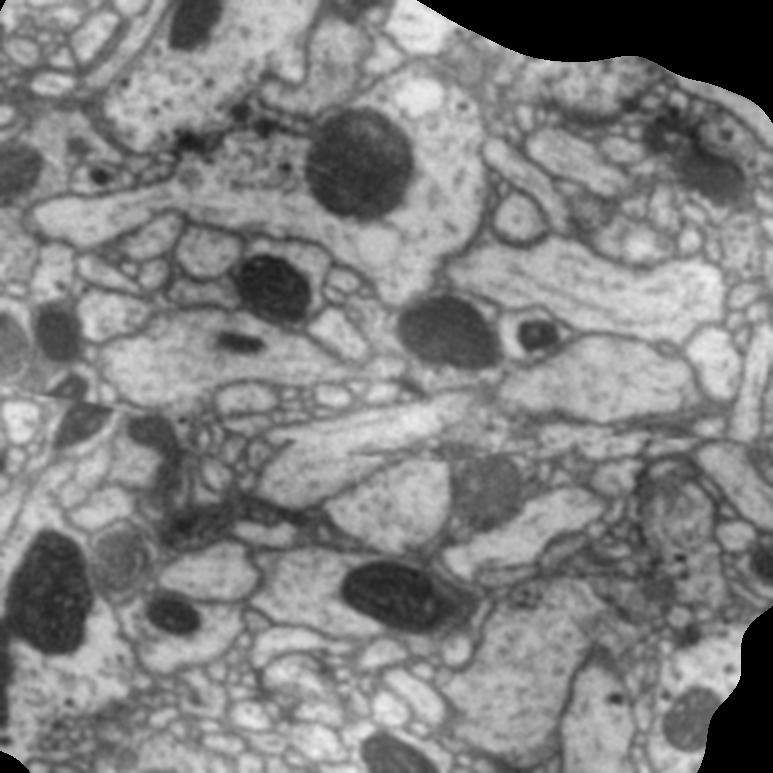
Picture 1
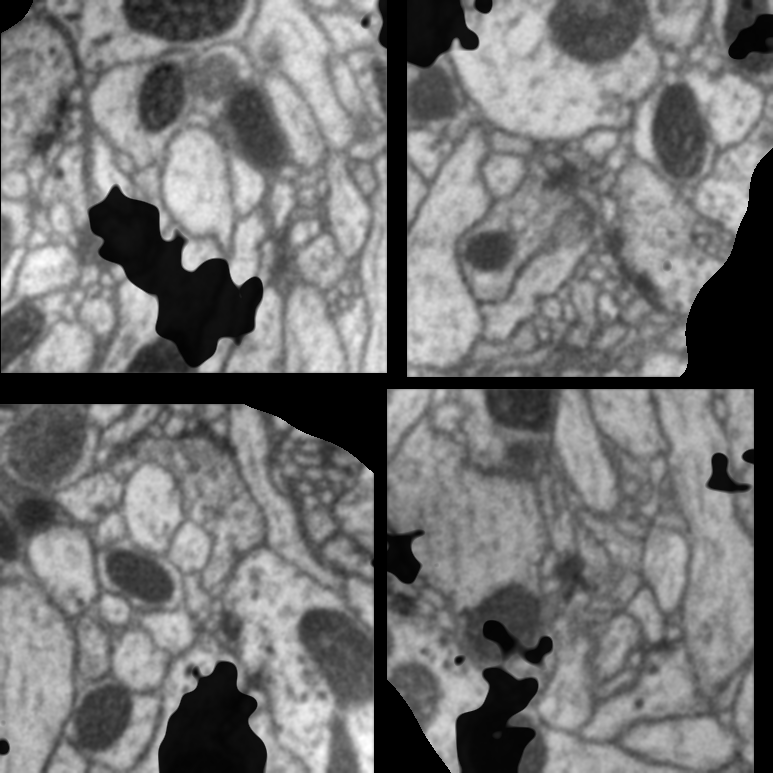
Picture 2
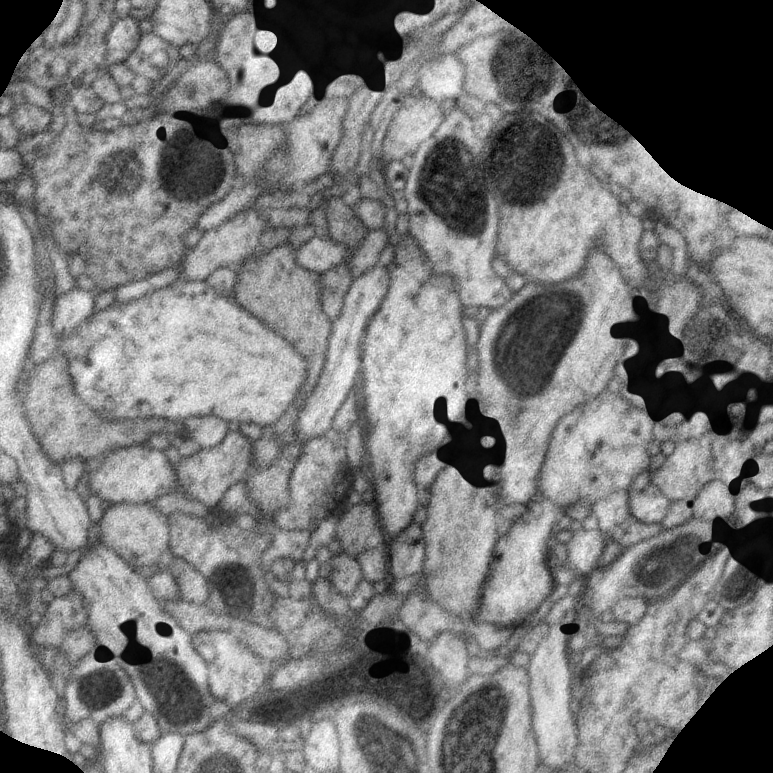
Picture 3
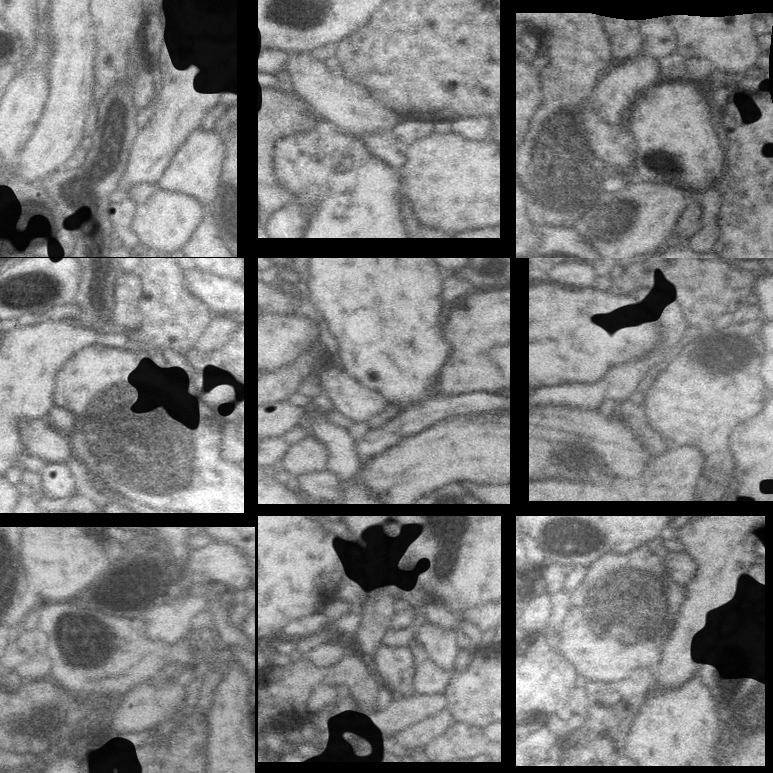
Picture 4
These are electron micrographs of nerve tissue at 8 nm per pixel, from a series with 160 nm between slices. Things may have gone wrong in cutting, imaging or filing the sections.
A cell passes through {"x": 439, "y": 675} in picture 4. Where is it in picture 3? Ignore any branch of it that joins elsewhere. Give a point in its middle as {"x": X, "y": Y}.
{"x": 616, "y": 520}

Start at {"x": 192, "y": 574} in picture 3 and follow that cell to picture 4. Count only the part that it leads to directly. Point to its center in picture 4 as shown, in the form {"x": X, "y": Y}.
{"x": 128, "y": 288}

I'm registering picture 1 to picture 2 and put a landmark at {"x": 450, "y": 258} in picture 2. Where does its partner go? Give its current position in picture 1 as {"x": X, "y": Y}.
{"x": 627, "y": 279}

